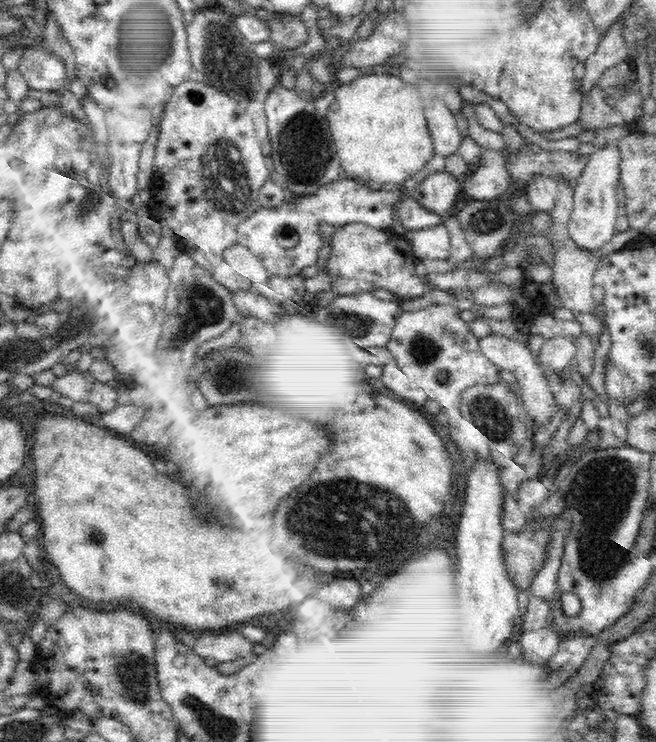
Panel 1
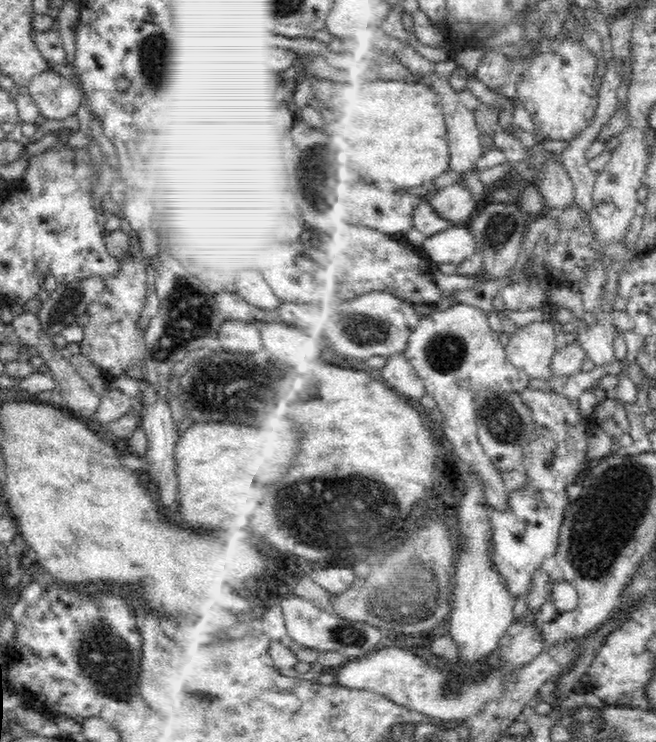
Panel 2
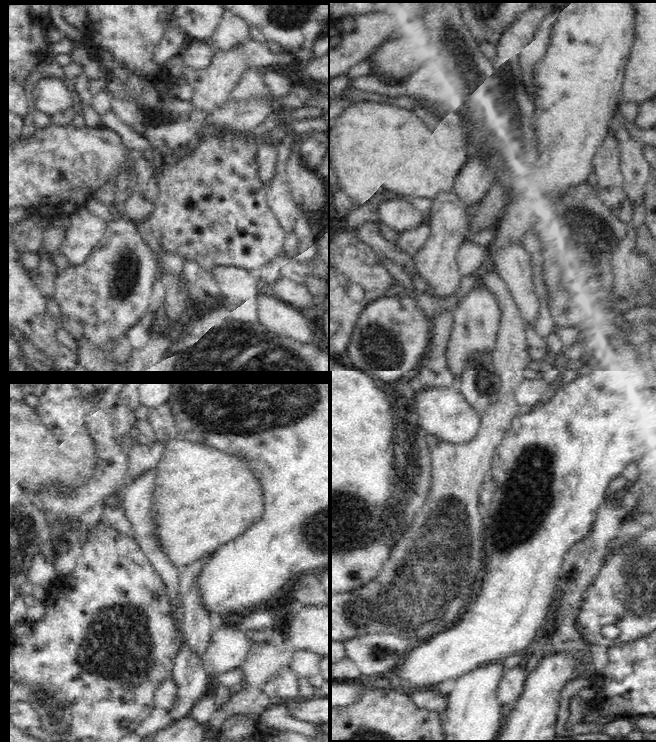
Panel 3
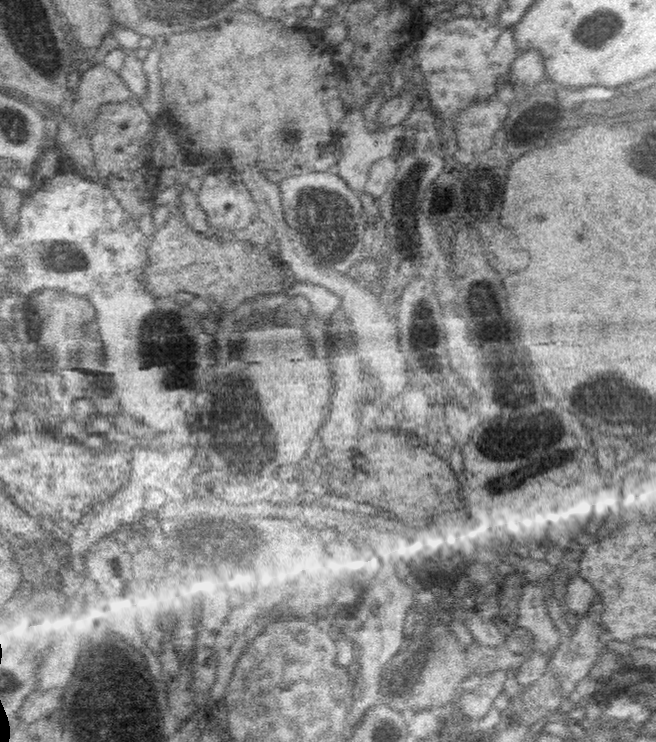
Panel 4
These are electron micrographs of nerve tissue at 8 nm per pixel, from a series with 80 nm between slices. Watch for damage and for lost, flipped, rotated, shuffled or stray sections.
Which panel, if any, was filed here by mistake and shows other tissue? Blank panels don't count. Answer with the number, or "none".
4

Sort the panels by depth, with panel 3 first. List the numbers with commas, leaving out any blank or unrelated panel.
3, 2, 1

